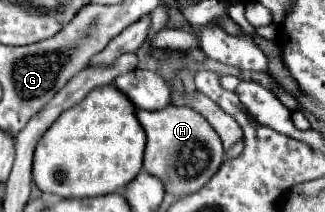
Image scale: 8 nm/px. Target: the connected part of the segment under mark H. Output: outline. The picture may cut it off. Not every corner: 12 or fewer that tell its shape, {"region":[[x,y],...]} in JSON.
{"region":[[188,106],[138,110],[144,170],[166,194],[220,168],[214,128]]}

